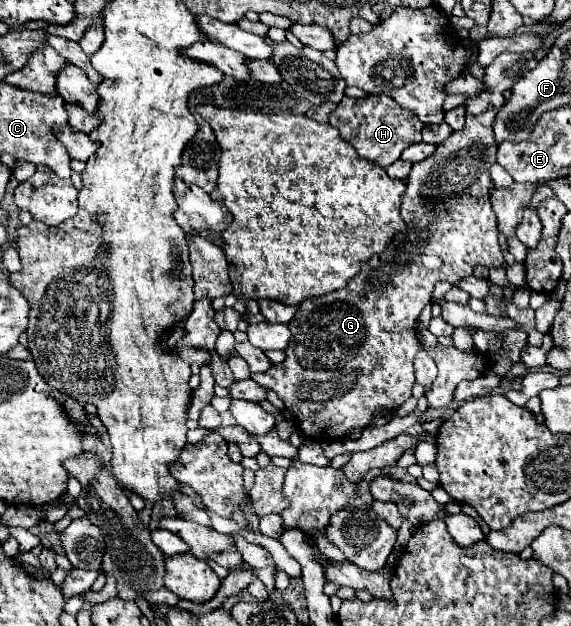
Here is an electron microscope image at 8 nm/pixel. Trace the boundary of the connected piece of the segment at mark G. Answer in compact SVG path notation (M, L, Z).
M498 55L492 65L486 67L486 75L482 79L484 89L466 101L466 125L460 131L454 131L446 141L442 141L434 155L428 159L414 163L408 179L406 193L402 197L402 205L416 205L416 219L412 219L410 233L398 235L386 253L372 257L366 263L362 273L354 275L346 285L346 289L310 297L302 301L296 309L294 319L288 323L292 337L286 347L286 359L278 365L272 365L266 373L250 374L250 379L262 383L266 389L276 391L276 395L284 401L286 409L294 415L298 429L306 437L318 439L338 439L346 437L354 427L366 427L374 413L380 407L394 409L402 405L412 395L414 385L414 355L420 349L420 341L416 337L416 319L422 309L430 303L432 289L438 281L448 281L450 285L460 283L464 277L472 275L476 265L484 267L502 267L504 257L498 245L498 231L494 229L494 211L490 205L490 191L494 189L494 181L490 177L490 167L496 163L498 143L492 137L492 123L502 109L504 91L512 89L512 85L530 69L536 67L534 55Z

